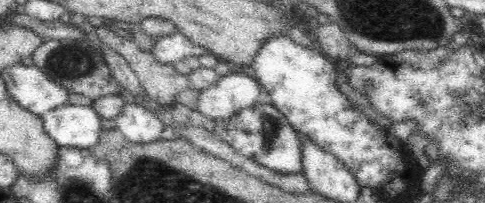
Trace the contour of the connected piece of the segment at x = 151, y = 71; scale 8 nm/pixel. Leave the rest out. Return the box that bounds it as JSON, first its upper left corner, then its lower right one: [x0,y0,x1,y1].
[94,24,189,105]

